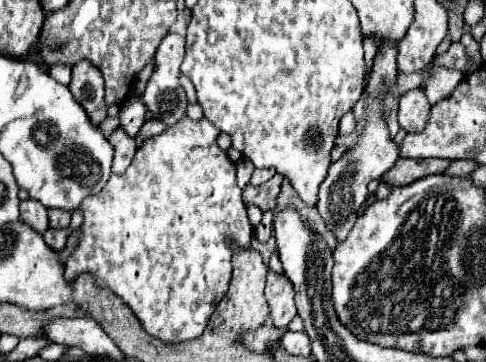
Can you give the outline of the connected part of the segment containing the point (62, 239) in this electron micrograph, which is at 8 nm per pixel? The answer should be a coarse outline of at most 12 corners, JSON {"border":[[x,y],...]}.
{"border":[[48,229],[42,237],[48,247],[62,251],[68,229]]}

